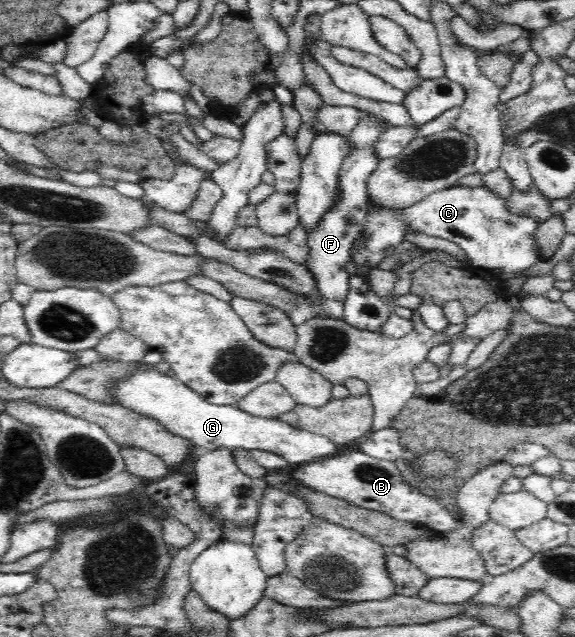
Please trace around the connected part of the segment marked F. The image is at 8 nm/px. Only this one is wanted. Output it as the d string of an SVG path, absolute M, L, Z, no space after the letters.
M365 114L357 122L355 129L347 136L351 150L343 160L340 174L338 174L340 198L336 200L336 206L330 208L322 216L322 223L312 233L307 234L310 258L304 262L304 267L308 267L308 271L312 271L319 294L328 300L339 300L343 303L346 300L349 272L345 269L345 264L350 261L352 244L363 230L366 214L370 211L366 188L368 176L381 161L380 157L376 155L374 142L382 136L382 132L389 125L382 117L372 114Z

